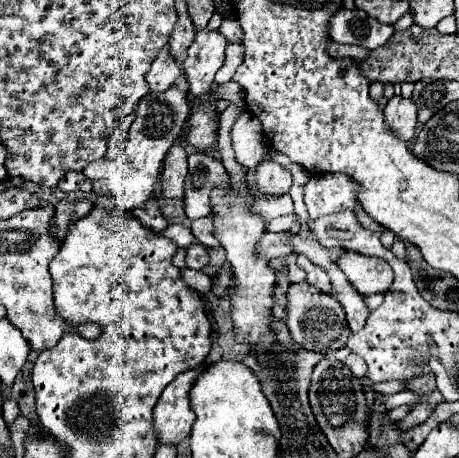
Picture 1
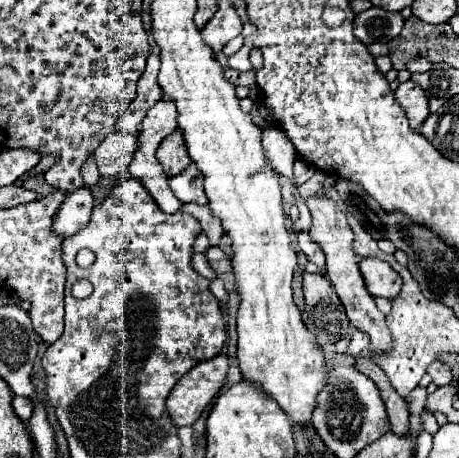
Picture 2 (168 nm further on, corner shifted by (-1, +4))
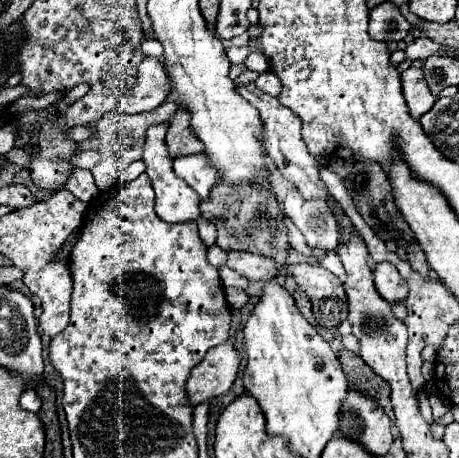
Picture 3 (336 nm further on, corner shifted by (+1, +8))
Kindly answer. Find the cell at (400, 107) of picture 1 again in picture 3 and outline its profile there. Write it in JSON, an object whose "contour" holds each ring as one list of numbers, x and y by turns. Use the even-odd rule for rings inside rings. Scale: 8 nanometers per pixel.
{"contour":[[407,68,401,74,401,84,403,84,405,102,409,106,409,114,415,120,431,110,435,98,431,96,431,92,427,88,427,82,423,78,423,70,421,68]]}

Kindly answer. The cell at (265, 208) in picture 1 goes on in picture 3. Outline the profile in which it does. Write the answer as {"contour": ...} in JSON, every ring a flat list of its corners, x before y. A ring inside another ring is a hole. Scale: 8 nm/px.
{"contour":[[285,217,283,219,283,223,287,228,287,236,289,236,289,244,295,248,295,250,299,250,301,254,305,254,305,256,311,256,311,254,315,254,315,256,323,256,325,252,321,252,321,250,311,250,309,246,307,246,307,242,305,242,305,238,301,236,301,232,297,230,297,227,294,225,292,220,289,217]]}

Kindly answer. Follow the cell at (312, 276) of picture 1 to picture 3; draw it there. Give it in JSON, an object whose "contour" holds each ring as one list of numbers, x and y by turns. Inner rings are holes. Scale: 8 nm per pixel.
{"contour":[[293,188,285,202,285,214,303,232,309,248,335,250,337,248,337,222,323,200,303,200]]}

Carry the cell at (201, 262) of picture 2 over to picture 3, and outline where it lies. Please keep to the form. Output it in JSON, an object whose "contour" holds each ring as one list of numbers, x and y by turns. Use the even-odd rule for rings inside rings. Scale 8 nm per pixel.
{"contour":[[219,266,219,276,221,276,221,280,223,280,225,286,239,286,239,288,243,288,243,290,249,286,249,284,247,284,247,278,239,276,235,270,231,270,231,268,227,268,227,266]]}

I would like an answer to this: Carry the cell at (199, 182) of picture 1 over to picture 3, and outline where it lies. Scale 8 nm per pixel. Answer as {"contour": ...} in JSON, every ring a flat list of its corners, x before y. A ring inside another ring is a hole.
{"contour":[[193,154,193,156,181,156,173,160,173,170,179,178,183,178,199,196,201,200,207,200,213,186,217,184,217,172,207,162,205,154]]}

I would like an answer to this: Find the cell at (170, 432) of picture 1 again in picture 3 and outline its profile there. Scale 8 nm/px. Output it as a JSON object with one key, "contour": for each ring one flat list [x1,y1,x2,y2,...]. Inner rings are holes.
{"contour":[[225,342,211,348,205,358,191,370,191,376,185,384,189,402,197,406,225,394,237,376,239,362,241,358,235,352,233,344]]}

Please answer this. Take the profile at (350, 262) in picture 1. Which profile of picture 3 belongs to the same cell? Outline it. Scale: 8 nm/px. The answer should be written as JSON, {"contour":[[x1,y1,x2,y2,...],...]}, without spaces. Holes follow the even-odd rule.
{"contour":[[379,262,373,268,373,278,375,278,375,288,377,292,387,300,387,302,399,302,407,296,409,288,405,278,397,272,397,268,389,262]]}

